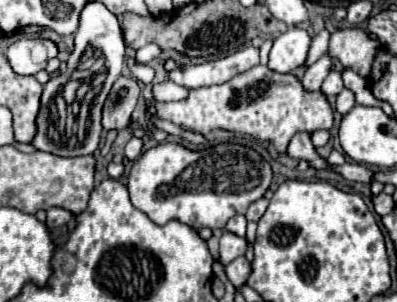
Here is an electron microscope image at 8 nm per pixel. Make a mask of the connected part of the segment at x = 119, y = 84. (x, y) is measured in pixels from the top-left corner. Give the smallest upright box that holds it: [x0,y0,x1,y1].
[102,76,140,132]

